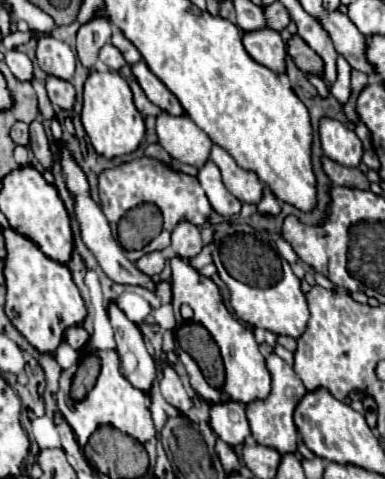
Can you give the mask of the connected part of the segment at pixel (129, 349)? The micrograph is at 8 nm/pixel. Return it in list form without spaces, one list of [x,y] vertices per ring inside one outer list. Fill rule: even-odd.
[[[110,304],[108,316],[116,334],[116,344],[118,344],[116,350],[124,360],[124,364],[128,364],[126,370],[122,370],[122,374],[130,380],[134,388],[150,392],[152,382],[156,378],[156,364],[146,350],[142,332],[134,322],[126,318],[126,314],[116,304]]]

